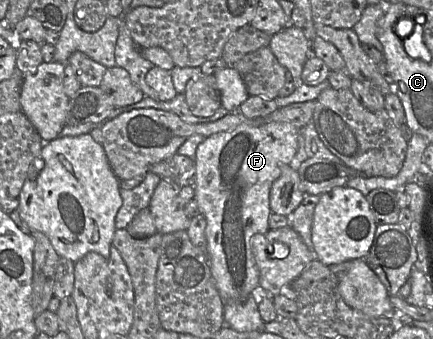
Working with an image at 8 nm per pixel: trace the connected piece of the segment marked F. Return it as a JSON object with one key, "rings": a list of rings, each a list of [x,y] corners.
{"rings":[[[260,122],[208,136],[196,149],[194,198],[206,219],[209,267],[224,302],[243,301],[259,287],[251,238],[269,230],[271,186],[280,177],[283,166],[291,164],[298,142],[299,129],[295,126]]]}

